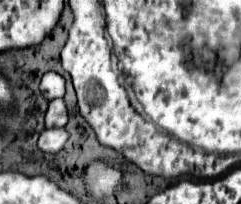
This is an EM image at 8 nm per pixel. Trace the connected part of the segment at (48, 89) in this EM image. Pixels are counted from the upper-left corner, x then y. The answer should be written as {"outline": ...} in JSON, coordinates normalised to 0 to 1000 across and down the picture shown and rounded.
{"outline":[[[199,353],[174,373],[166,402],[166,451],[183,461],[191,490],[224,490],[224,480],[257,480],[266,471],[266,382],[232,353]]]}

